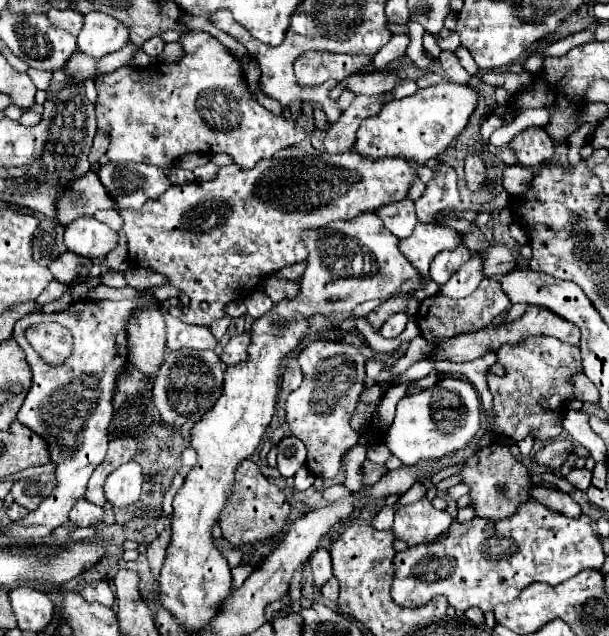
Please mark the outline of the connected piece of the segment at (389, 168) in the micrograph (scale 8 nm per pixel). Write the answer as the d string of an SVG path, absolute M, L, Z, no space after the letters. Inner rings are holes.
M356 150L286 160L268 158L260 160L252 170L228 164L222 166L216 178L208 182L172 186L164 196L148 200L140 208L122 208L122 230L128 238L130 260L168 276L170 284L190 298L190 312L184 314L184 322L210 326L212 320L224 316L224 306L228 302L248 298L266 274L274 274L284 266L306 260L308 254L300 240L302 230L324 228L334 220L352 218L364 210L372 212L384 204L402 200L406 198L408 186L414 178L414 170L400 158L370 160ZM204 302L208 304L206 310L200 308Z

